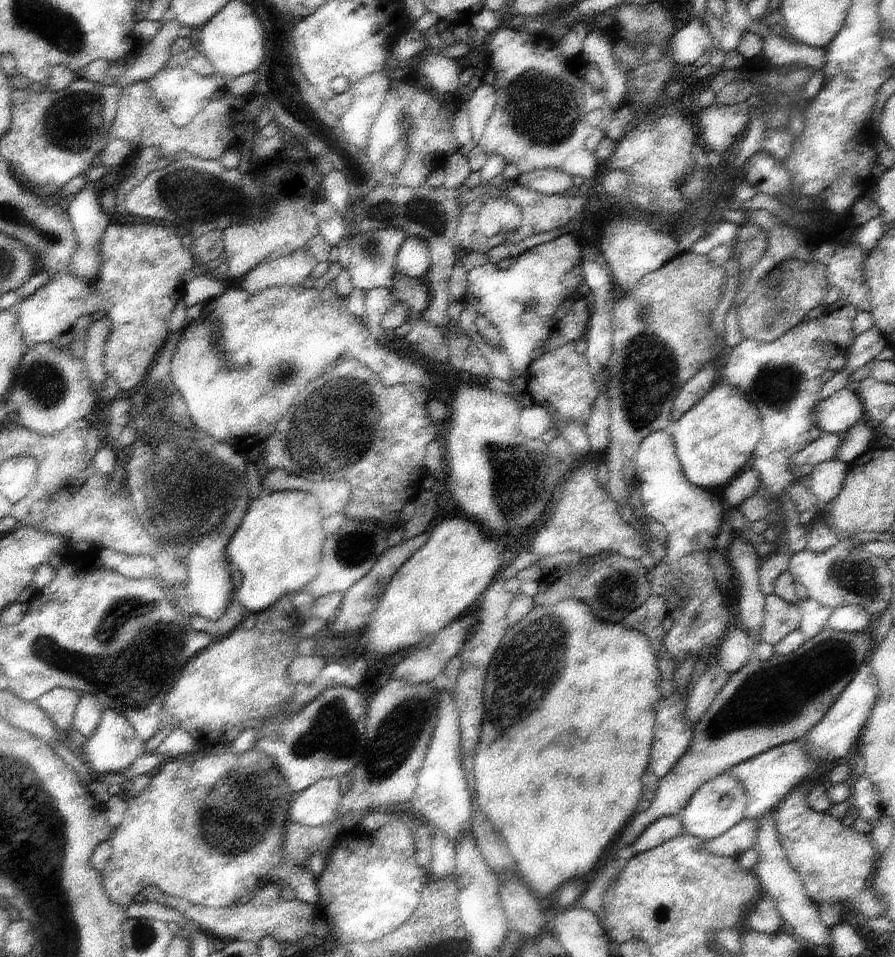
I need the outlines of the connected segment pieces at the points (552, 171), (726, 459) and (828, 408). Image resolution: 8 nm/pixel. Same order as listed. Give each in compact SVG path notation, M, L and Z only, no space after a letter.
M545 168L545 170L531 170L531 172L519 172L517 184L525 186L529 190L535 190L539 194L567 194L573 186L573 178L569 172L563 172L559 168Z
M717 378L711 390L693 408L689 408L685 416L681 416L677 422L669 422L663 432L673 438L675 456L681 464L685 480L705 490L717 490L735 480L745 462L751 460L763 432L761 424L763 422L749 398L745 398L745 394L729 382L725 384L721 378Z
M851 386L829 394L817 404L817 428L823 434L845 434L857 422L863 422L863 406Z

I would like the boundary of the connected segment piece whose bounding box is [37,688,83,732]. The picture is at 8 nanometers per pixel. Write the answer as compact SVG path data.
M53 688L45 694L39 696L37 704L41 710L45 710L49 714L49 718L53 720L53 724L67 732L71 730L71 720L73 720L73 712L77 708L77 702L83 694L77 690L67 690L67 688Z

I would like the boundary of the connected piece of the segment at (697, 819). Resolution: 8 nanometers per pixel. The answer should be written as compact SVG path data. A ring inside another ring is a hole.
M721 774L705 784L701 784L689 798L683 814L681 814L681 826L685 834L699 838L701 842L713 840L727 832L729 828L737 826L745 818L745 790L741 780L733 778L731 774Z

